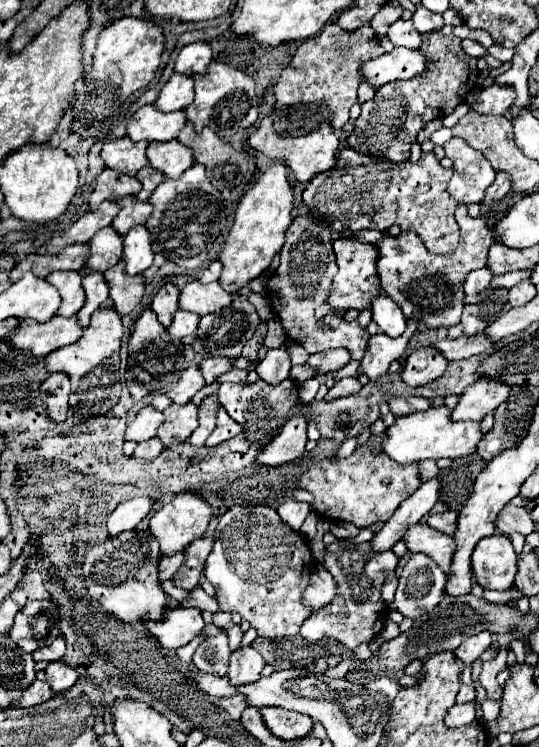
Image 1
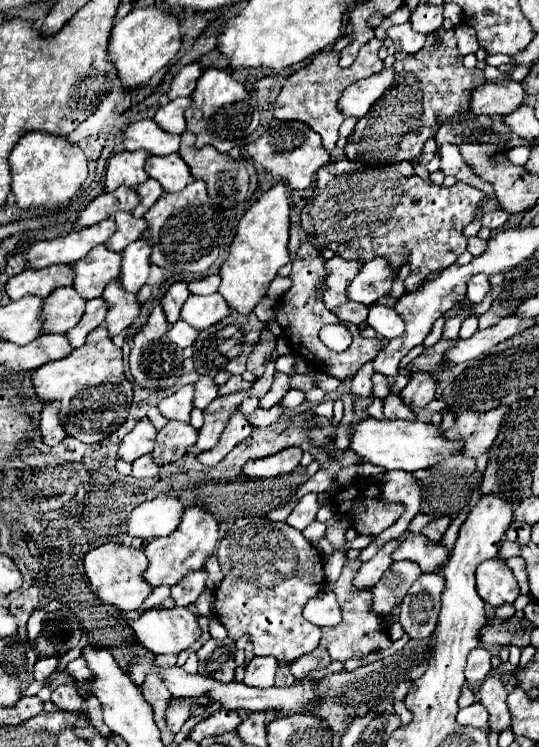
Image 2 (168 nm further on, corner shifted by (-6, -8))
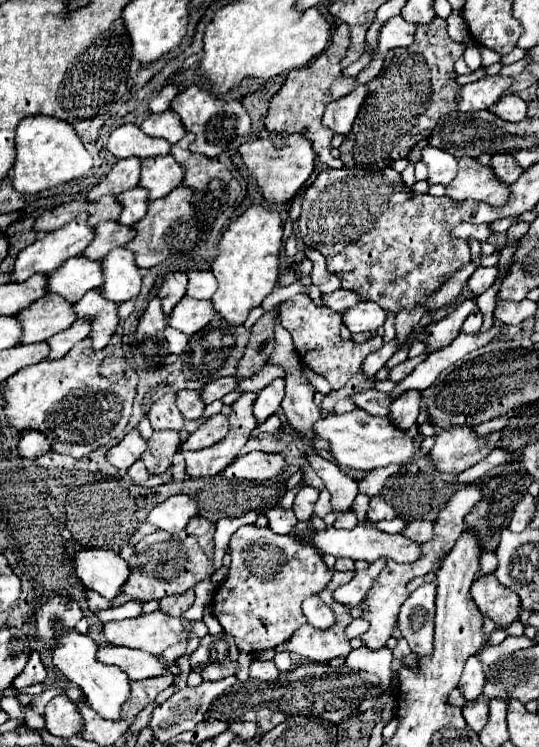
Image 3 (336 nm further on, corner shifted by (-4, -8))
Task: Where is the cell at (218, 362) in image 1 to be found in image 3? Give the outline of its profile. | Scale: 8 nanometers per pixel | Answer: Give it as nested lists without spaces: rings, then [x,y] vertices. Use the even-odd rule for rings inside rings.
[[[180,390],[178,392],[178,408],[186,420],[198,420],[204,414],[204,402],[198,390]]]

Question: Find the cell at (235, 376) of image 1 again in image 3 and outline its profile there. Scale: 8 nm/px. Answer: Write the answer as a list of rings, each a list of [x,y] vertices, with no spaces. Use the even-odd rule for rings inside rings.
[[[218,378],[218,380],[210,382],[210,384],[206,384],[206,388],[200,392],[200,396],[202,396],[202,400],[206,404],[210,404],[210,402],[226,396],[228,392],[236,390],[236,386],[238,386],[236,378]]]

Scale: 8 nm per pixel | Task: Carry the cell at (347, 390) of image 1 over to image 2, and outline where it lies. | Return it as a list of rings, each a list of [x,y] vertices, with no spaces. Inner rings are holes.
[[[366,362],[366,364],[356,372],[356,376],[352,378],[352,392],[354,392],[356,396],[370,396],[370,394],[372,394],[372,382],[370,382],[372,374],[374,374],[372,362]]]

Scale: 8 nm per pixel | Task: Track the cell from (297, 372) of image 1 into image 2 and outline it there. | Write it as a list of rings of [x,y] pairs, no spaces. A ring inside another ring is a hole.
[[[290,390],[282,400],[280,404],[284,404],[284,410],[294,410],[296,406],[300,406],[304,402],[304,392],[300,390]]]

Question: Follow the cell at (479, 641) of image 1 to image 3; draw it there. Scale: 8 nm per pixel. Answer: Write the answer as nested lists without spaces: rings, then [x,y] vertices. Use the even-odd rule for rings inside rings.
[[[472,656],[468,658],[466,666],[464,666],[464,674],[460,678],[460,692],[464,694],[466,700],[476,700],[484,688],[484,670],[482,670],[482,662],[480,656]]]

